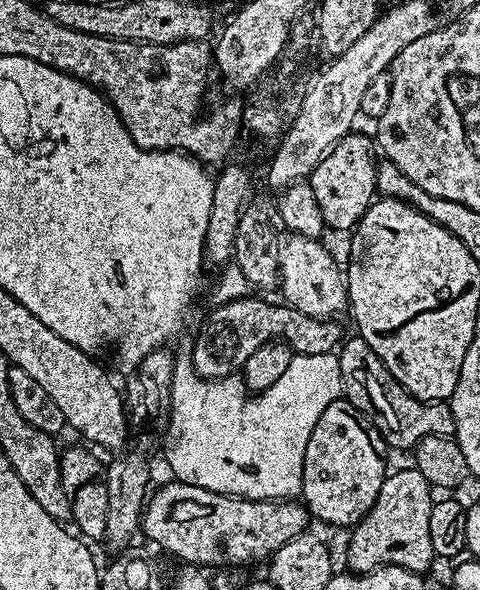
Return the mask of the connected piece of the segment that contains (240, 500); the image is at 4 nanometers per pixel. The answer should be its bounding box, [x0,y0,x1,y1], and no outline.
[142,479,310,567]

